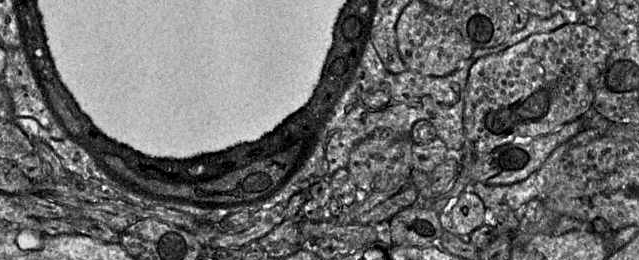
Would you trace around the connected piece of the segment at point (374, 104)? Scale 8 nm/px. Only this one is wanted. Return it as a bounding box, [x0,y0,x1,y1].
[226,41,474,215]

